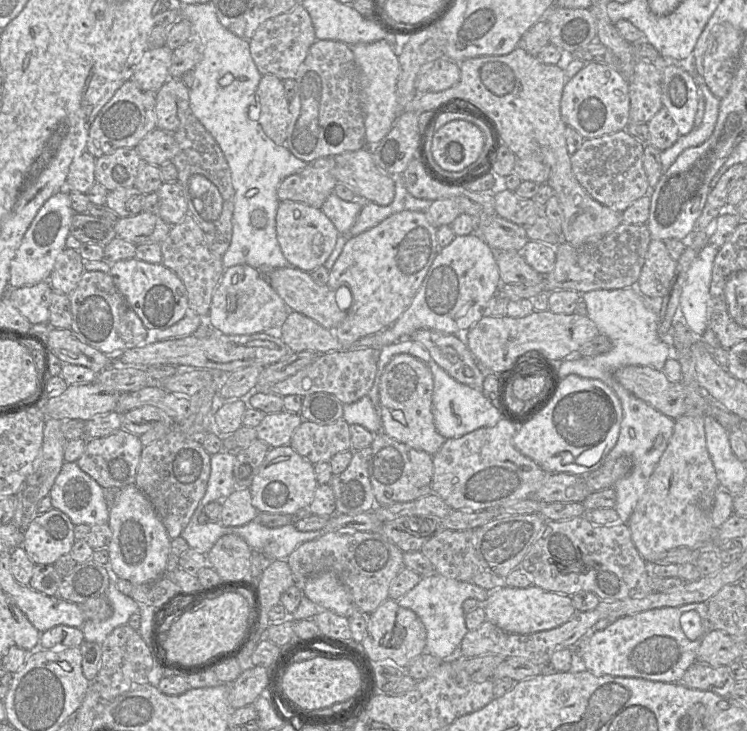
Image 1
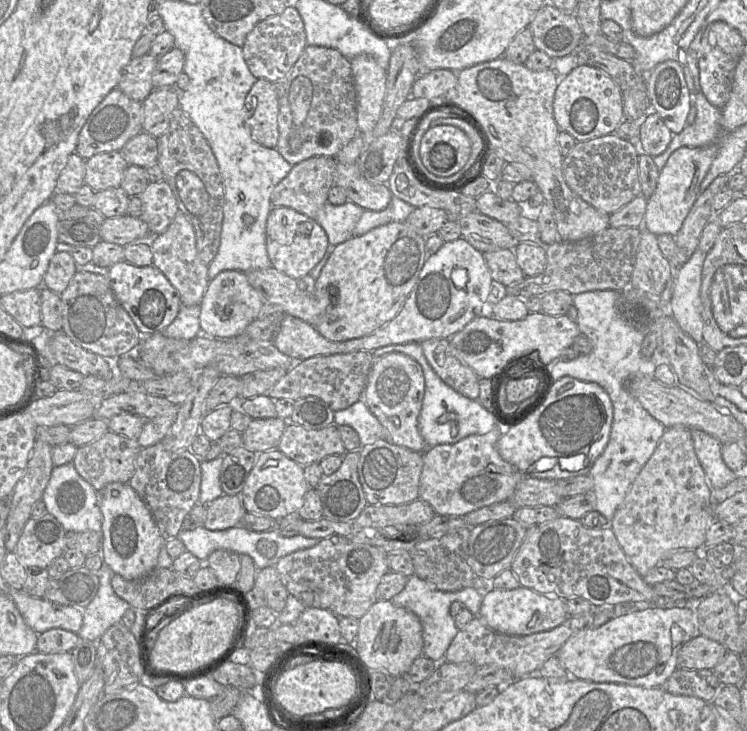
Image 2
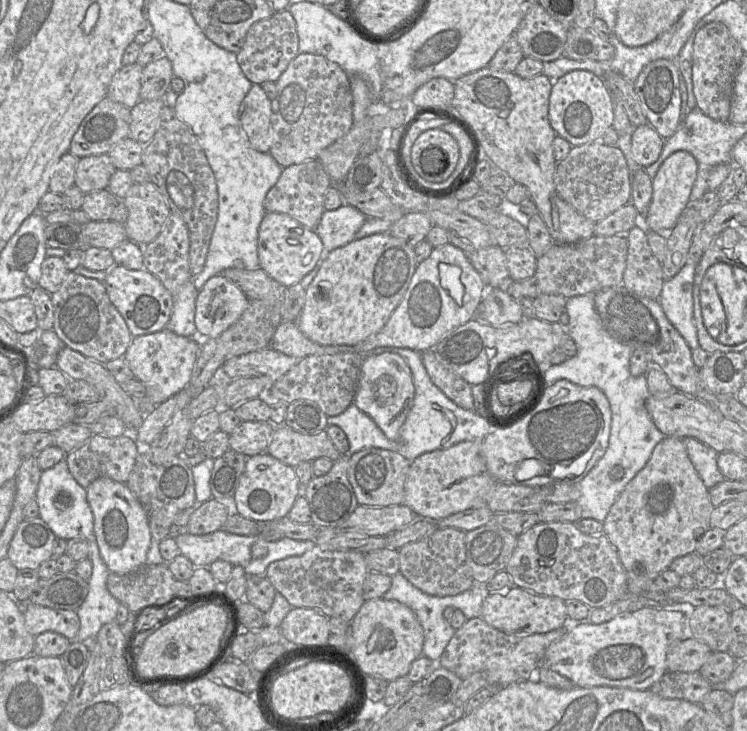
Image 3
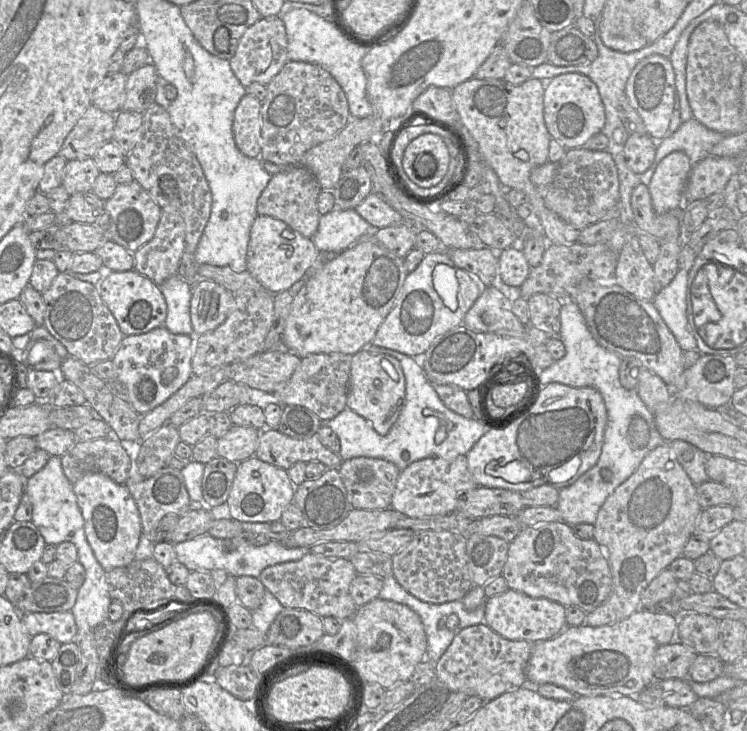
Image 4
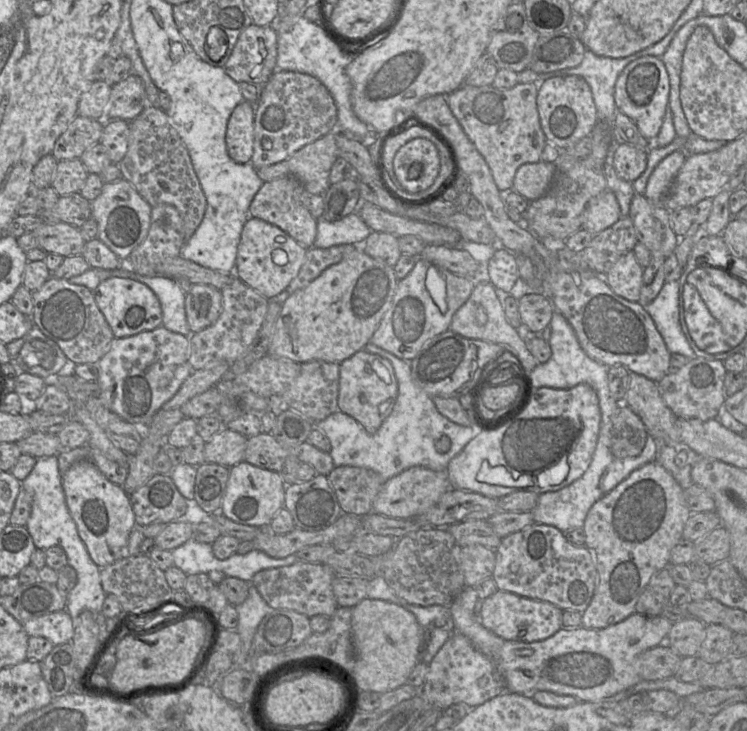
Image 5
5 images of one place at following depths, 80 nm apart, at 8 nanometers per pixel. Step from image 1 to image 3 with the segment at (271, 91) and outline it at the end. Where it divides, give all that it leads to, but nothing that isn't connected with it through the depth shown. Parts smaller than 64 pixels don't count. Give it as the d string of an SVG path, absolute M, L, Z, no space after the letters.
M253 84L246 94L240 111L241 126L255 150L267 153L273 141L271 100L260 84Z

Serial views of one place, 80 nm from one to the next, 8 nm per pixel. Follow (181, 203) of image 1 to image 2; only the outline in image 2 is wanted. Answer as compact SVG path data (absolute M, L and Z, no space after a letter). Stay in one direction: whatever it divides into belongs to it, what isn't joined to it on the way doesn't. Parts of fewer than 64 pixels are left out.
M165 181L150 182L141 194L133 197L139 197L139 217L148 225L153 237L163 233L179 212L174 194Z

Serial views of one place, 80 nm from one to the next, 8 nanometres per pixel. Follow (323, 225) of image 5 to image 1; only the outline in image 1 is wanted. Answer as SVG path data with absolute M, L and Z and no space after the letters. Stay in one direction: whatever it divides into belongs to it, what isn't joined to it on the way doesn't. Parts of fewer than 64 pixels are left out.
M333 192L321 207L321 210L334 224L339 234L349 234L361 209L362 201L344 201Z

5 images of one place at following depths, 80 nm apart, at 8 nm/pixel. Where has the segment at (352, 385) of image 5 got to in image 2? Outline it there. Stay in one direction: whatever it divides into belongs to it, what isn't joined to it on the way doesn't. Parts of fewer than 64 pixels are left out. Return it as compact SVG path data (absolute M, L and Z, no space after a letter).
M391 352L374 357L362 400L376 416L385 429L385 439L424 452L428 446L422 437L418 418L425 393L425 379L422 367L411 357L398 352Z

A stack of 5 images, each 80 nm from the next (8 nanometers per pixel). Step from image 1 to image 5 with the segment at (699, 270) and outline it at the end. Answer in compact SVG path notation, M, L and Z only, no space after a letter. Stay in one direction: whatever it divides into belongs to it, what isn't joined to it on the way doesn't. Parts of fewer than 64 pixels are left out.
M679 281L665 282L658 295L645 307L671 354L697 357L683 334L679 319Z

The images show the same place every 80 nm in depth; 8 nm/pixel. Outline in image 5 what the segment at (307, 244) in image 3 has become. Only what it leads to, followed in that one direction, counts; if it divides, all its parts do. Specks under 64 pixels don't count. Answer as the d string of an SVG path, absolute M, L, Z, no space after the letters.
M249 218L241 232L233 274L268 300L282 293L297 276L307 248L275 225Z

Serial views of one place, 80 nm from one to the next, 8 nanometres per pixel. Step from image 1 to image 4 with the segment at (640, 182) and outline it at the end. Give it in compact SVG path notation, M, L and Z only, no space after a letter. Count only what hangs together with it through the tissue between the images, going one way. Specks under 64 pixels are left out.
M584 148L567 150L565 156L555 162L555 175L545 188L545 206L578 230L594 224L617 206L619 177L616 164L606 150L591 151Z

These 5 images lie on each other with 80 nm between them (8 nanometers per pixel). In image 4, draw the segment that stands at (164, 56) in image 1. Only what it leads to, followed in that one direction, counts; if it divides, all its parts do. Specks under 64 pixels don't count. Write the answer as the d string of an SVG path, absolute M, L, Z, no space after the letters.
M123 72L108 74L92 95L92 106L102 111L117 114L126 99L126 81L128 75Z

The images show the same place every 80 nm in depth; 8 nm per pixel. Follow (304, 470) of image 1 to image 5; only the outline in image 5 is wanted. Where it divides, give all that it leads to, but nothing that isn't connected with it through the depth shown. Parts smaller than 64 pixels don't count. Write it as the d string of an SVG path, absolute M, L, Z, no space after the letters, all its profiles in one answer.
M243 460L230 467L226 492L221 503L223 513L230 520L240 524L267 526L284 507L286 486L280 472L261 468Z

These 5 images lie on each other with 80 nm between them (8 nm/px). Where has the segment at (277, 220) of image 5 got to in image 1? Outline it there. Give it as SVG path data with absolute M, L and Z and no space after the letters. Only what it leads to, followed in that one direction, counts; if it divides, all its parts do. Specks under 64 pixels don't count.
M326 156L318 158L307 163L307 166L303 170L287 176L280 183L277 190L279 201L296 201L320 209L328 196L333 192L337 183L334 175L334 157Z

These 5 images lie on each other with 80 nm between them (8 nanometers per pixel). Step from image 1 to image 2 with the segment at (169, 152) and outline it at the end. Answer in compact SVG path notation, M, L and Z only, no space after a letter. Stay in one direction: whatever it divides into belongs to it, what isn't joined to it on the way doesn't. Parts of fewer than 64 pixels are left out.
M141 132L131 138L119 153L129 166L152 167L157 164L158 140L146 132Z

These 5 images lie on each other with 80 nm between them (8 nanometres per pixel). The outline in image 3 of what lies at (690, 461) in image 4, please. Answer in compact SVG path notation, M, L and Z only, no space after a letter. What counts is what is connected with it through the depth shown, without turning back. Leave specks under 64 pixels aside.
M686 437L684 442L688 456L707 488L725 480L717 464L719 452L696 438Z

